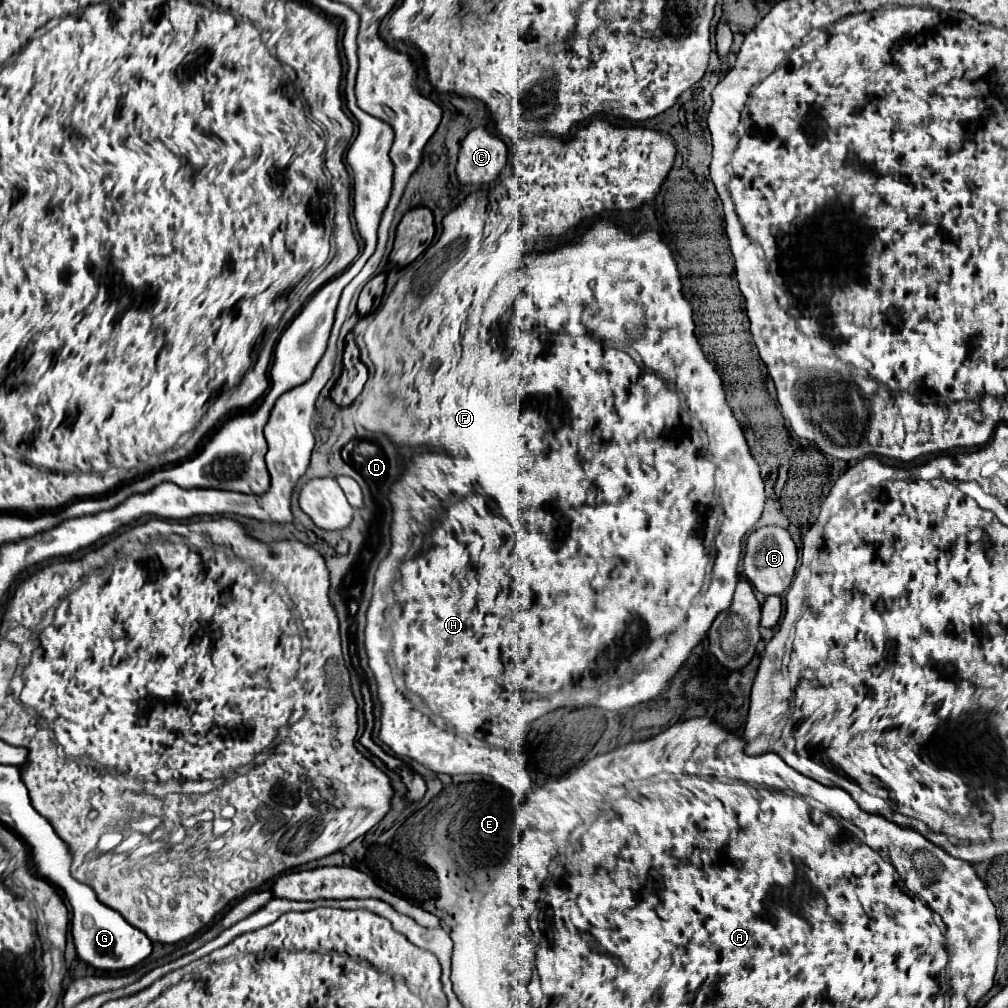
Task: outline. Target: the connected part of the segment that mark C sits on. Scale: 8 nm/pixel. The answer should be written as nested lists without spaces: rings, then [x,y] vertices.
[[[478,127],[462,141],[456,175],[462,185],[489,185],[500,175],[508,159],[508,147],[488,129]]]

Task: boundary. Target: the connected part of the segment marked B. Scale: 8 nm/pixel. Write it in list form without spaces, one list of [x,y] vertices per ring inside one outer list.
[[[760,527],[748,537],[746,555],[744,555],[744,573],[748,581],[762,593],[762,595],[782,595],[788,585],[792,583],[794,569],[798,561],[798,549],[782,527]]]

